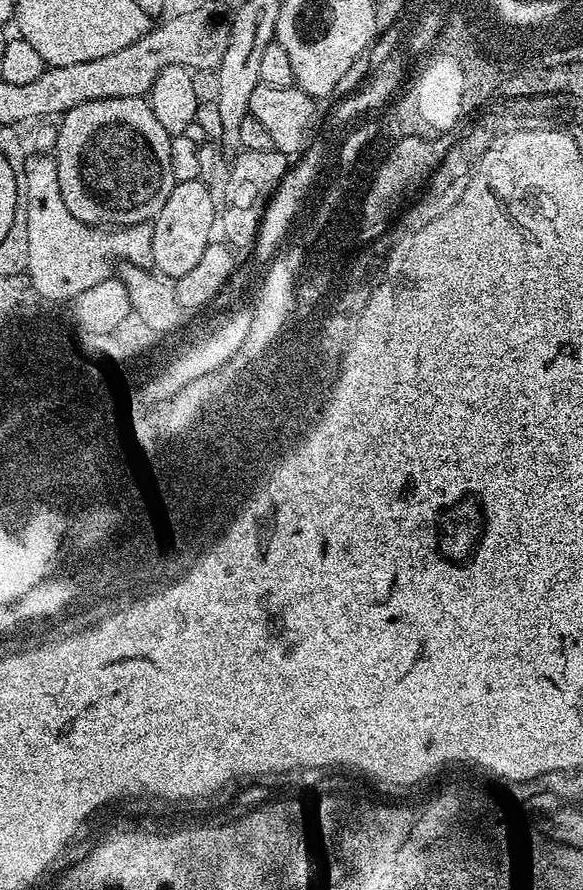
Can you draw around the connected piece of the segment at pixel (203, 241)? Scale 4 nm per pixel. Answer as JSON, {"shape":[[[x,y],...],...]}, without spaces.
{"shape":[[[199,178],[181,179],[170,190],[166,206],[162,206],[155,220],[151,221],[154,230],[151,267],[164,278],[178,278],[194,270],[202,254],[206,254],[206,246],[213,243],[217,224],[218,200],[212,189],[207,188]]]}

